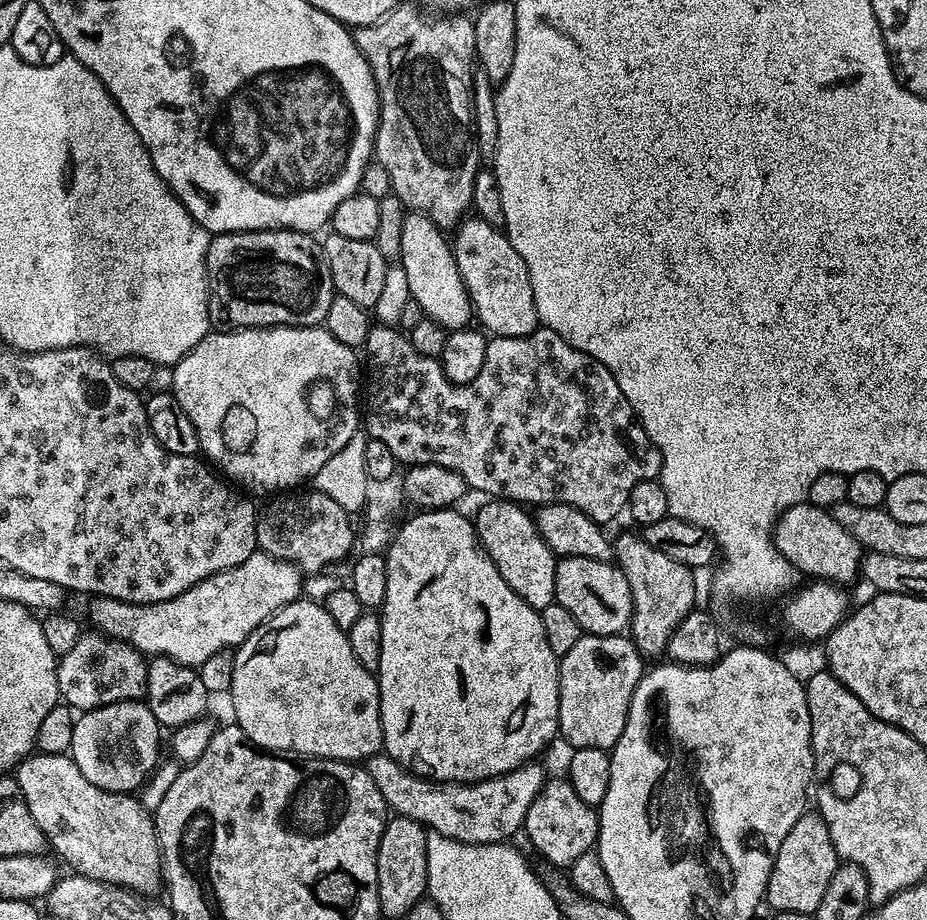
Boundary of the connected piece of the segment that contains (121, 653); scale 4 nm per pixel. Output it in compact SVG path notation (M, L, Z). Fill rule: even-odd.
M85 631L73 649L59 657L56 666L58 690L63 703L73 710L100 708L119 700L143 701L148 694L149 661L126 640L114 640L102 632Z

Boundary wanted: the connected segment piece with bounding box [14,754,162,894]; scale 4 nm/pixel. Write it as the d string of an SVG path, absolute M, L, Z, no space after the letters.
M68 754L29 755L15 769L14 779L45 841L66 863L72 864L73 873L107 884L121 884L141 894L156 894L159 888L161 891L162 865L156 826L149 809L135 795L107 792L94 786Z

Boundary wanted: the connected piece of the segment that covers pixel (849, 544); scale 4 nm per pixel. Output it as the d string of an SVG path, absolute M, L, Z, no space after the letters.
M807 502L790 506L776 520L774 529L776 549L794 565L797 573L808 575L820 582L835 582L847 585L847 580L856 580L860 571L862 549L860 543L842 526L838 526L831 511Z

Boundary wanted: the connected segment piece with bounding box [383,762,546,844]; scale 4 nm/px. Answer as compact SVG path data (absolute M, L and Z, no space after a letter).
M529 762L520 768L510 770L501 776L491 776L488 780L479 780L473 784L450 784L447 782L421 783L420 792L411 792L408 788L400 788L396 780L383 789L387 807L393 813L403 814L412 820L423 824L425 829L442 834L451 840L457 840L463 844L500 844L511 841L515 832L519 833L524 827L524 819L538 794L546 783L544 768L540 762Z

